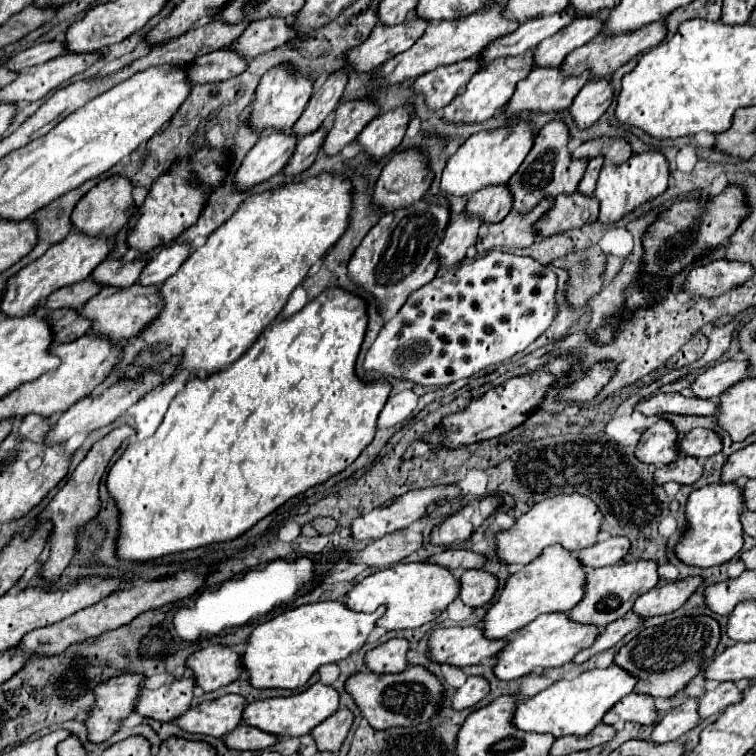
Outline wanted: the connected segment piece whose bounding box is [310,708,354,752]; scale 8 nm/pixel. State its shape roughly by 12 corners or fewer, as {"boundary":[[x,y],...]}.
{"boundary":[[340,708],[310,736],[318,752],[338,752],[352,712]]}

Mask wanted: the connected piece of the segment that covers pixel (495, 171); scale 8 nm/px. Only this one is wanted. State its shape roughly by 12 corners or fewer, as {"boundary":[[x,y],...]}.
{"boundary":[[516,120],[476,132],[446,162],[440,190],[506,184],[534,144]]}

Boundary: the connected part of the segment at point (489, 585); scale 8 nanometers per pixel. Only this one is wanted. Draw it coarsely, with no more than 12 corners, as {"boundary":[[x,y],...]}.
{"boundary":[[466,570],[458,578],[460,600],[470,608],[488,604],[496,576]]}

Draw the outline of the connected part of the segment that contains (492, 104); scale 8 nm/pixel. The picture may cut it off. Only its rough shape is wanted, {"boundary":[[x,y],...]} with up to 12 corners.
{"boundary":[[532,50],[478,70],[446,108],[448,122],[494,116],[534,68]]}

